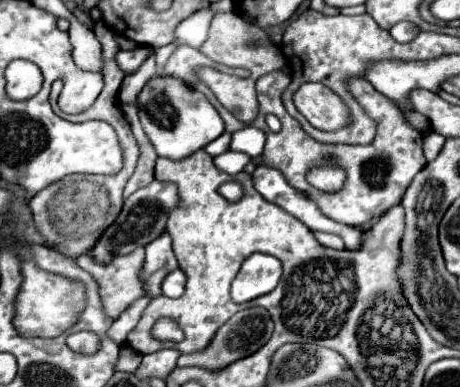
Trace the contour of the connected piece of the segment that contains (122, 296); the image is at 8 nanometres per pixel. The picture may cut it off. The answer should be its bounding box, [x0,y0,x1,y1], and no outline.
[77,247,145,319]

